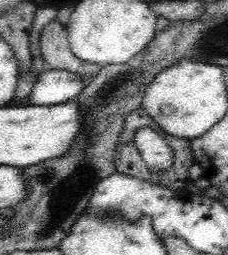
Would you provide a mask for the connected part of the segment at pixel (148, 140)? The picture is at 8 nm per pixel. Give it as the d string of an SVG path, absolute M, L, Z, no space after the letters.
M142 127L135 131L133 140L144 147L147 168L151 173L160 173L172 167L174 152L164 136L150 127Z

